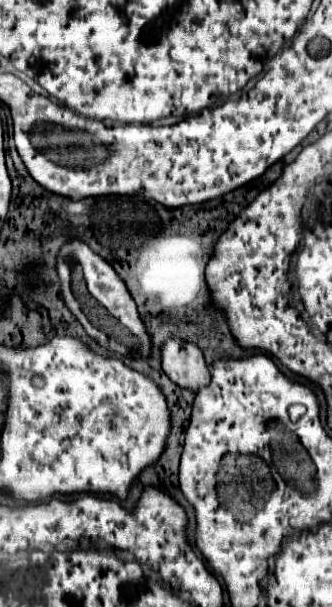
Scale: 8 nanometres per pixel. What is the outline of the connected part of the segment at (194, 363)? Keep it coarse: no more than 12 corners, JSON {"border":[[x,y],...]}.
{"border":[[170,336],[162,370],[178,386],[196,390],[210,380],[202,350]]}

